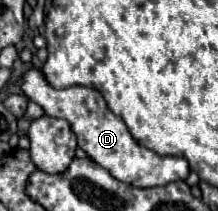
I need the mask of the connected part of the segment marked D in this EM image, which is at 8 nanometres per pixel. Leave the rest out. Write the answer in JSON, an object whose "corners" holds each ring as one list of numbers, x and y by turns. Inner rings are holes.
{"corners":[[30,67,22,73,22,91,28,101,38,103,46,115,66,119,78,137,78,147,118,181,134,187,162,187,174,181,184,181,190,175,190,167,184,157,160,157,154,151,138,145,132,139,126,123,106,107,104,97,96,89,82,85,54,89,40,69]]}

